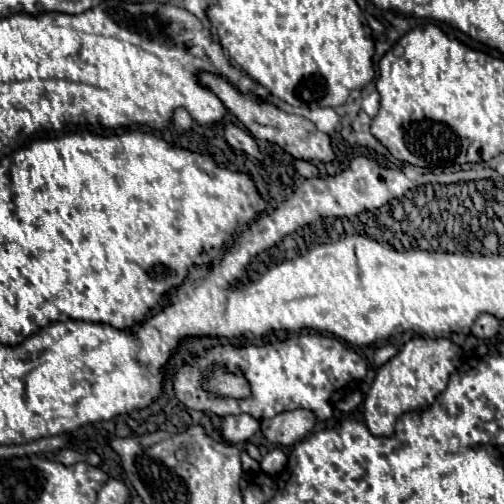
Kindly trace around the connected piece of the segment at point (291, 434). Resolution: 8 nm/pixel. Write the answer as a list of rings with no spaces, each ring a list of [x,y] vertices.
[[[291,410],[291,412],[281,412],[275,418],[263,420],[261,422],[261,432],[263,436],[279,446],[291,446],[299,440],[303,440],[317,424],[317,416],[311,410]]]

